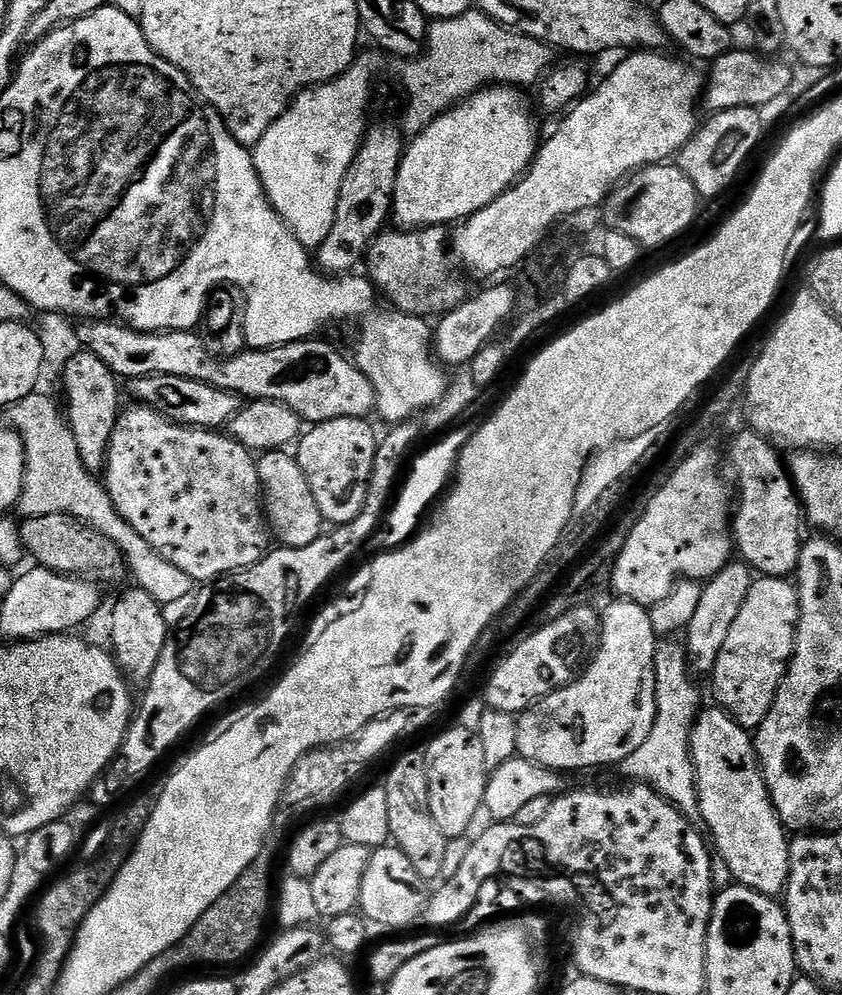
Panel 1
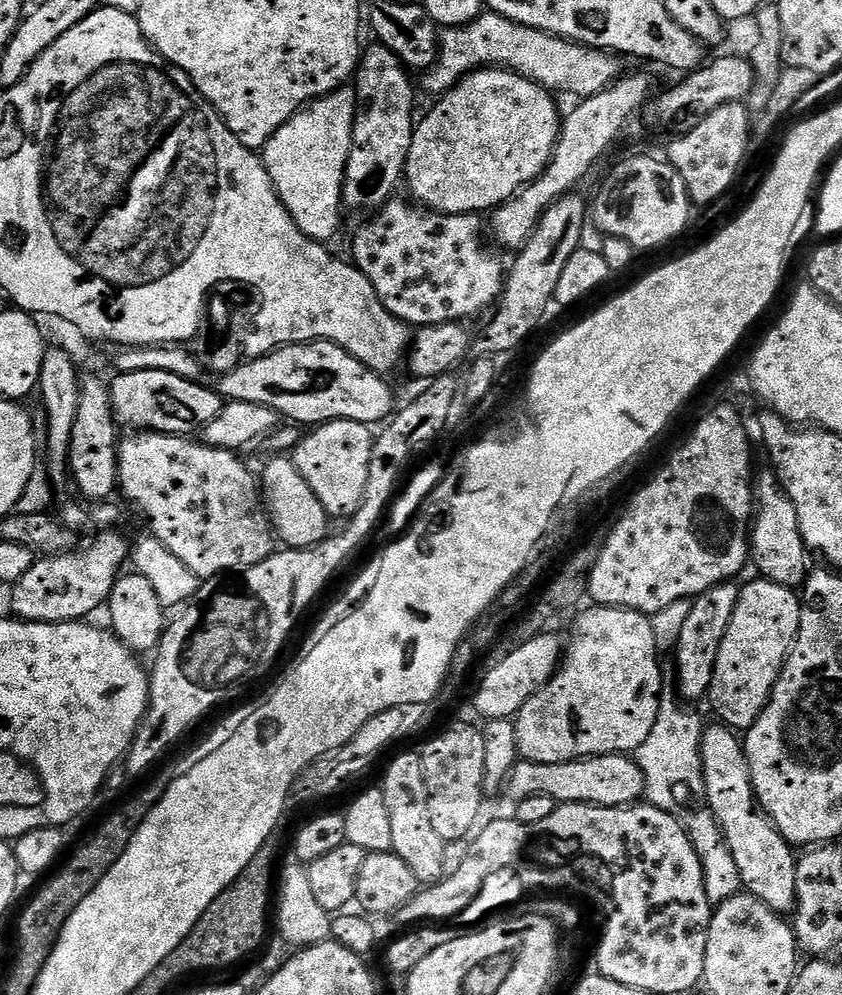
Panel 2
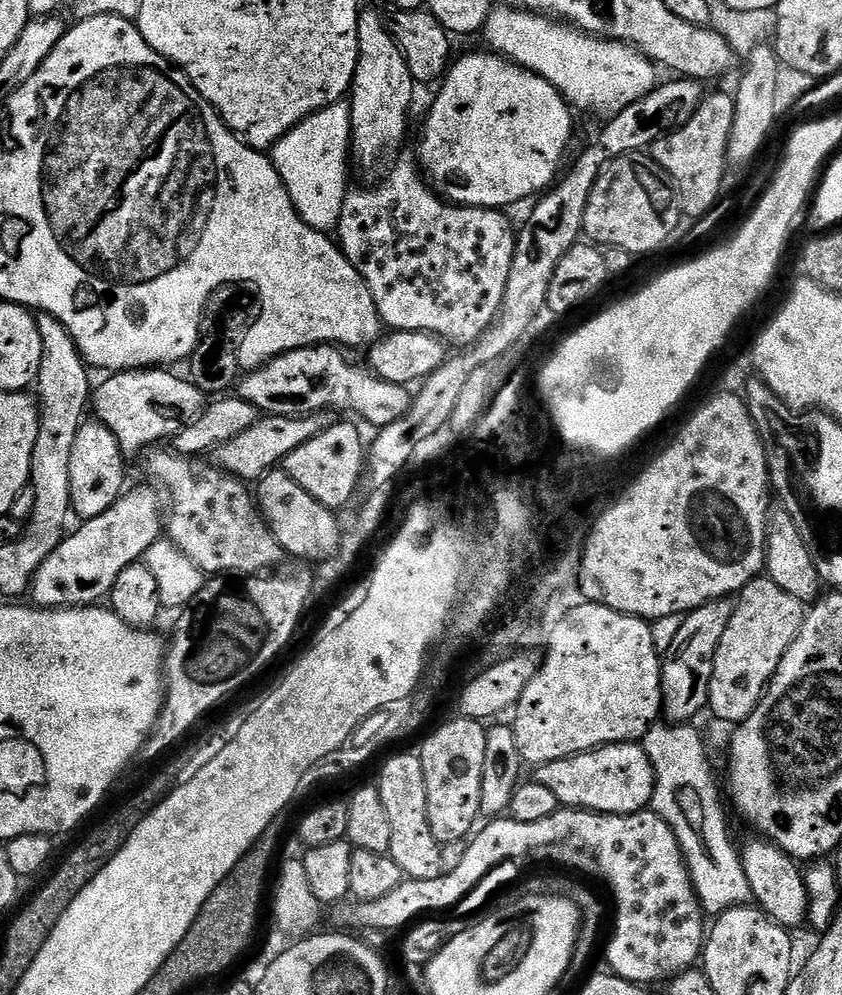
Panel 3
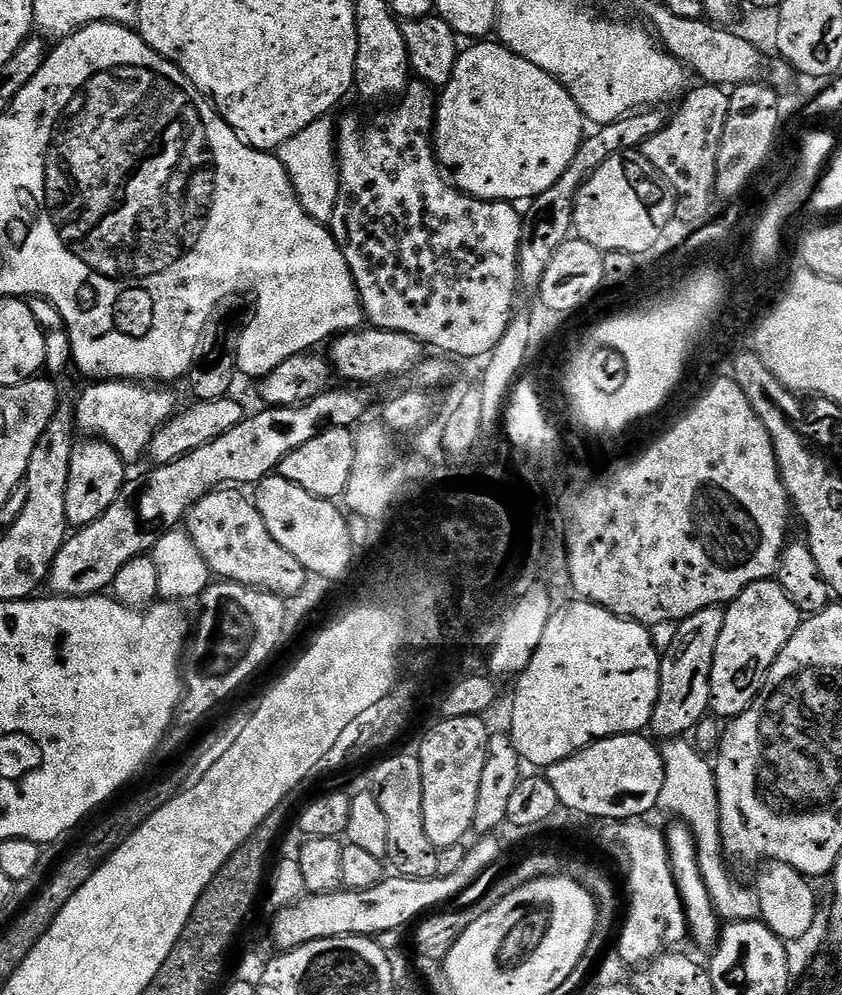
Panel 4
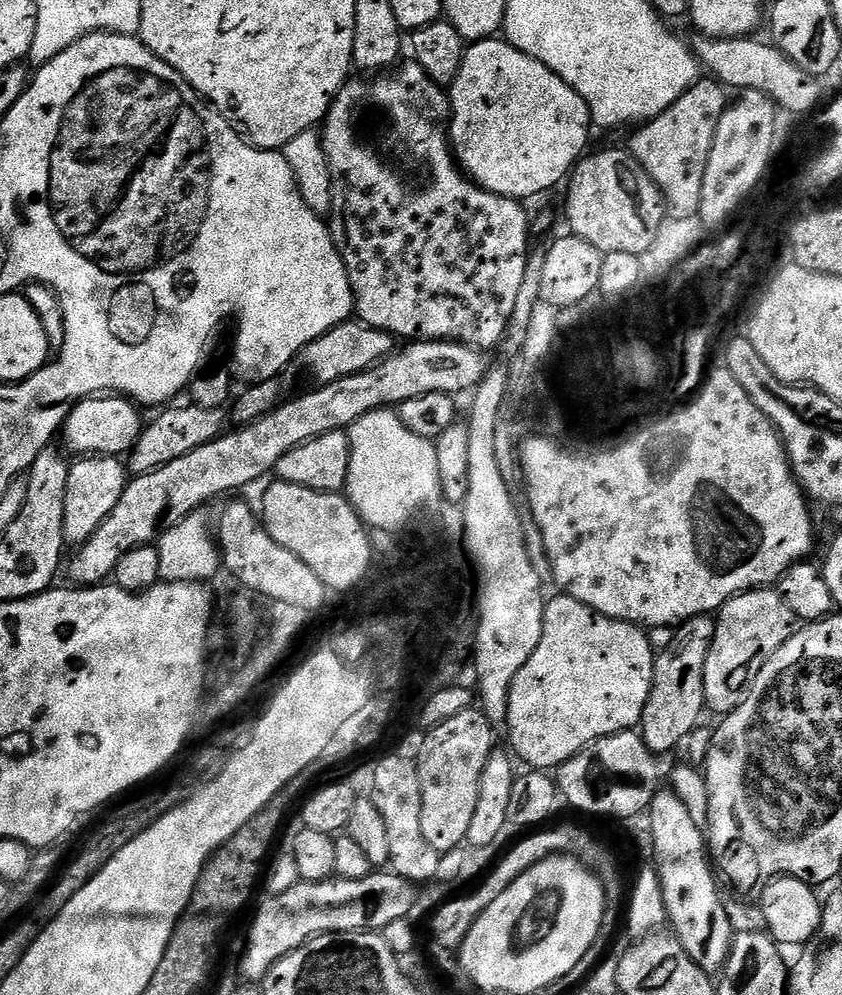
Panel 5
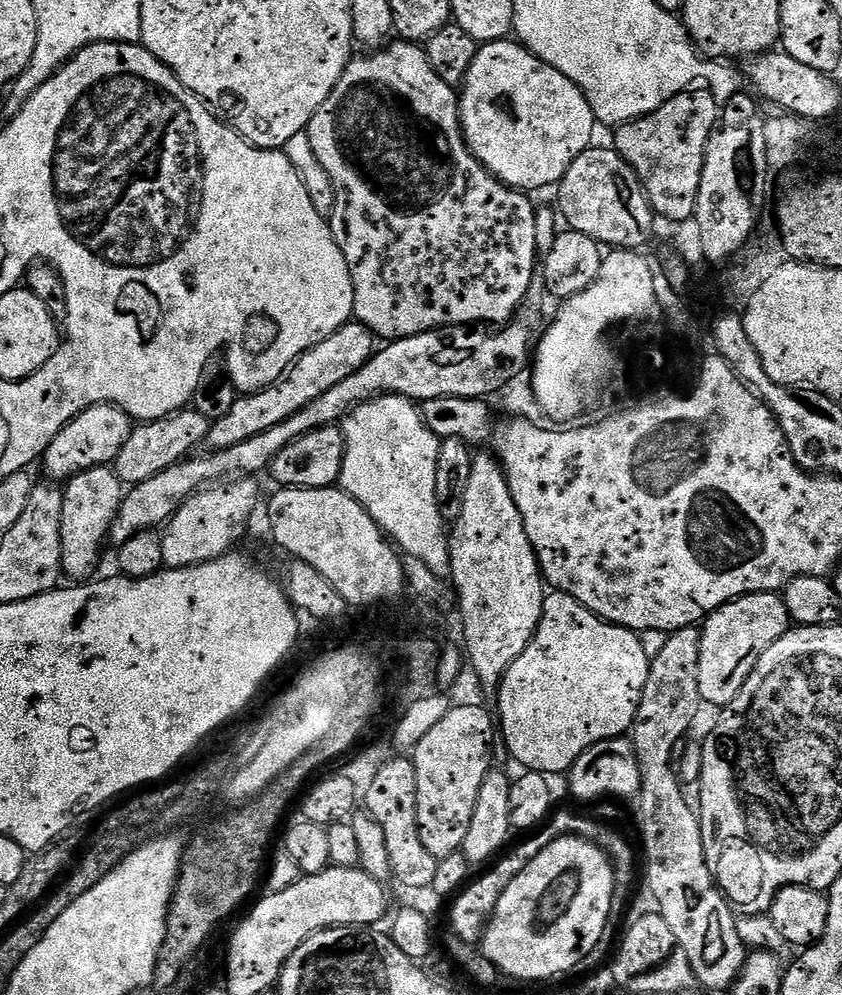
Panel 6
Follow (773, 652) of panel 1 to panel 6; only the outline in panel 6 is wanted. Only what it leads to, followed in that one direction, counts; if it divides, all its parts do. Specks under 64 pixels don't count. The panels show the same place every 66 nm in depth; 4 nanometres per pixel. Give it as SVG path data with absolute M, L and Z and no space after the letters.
M774 592L740 596L708 613L700 628L698 690L701 701L705 705L732 704L754 666L758 666L758 658L762 658L762 654L789 631L790 621L783 595Z

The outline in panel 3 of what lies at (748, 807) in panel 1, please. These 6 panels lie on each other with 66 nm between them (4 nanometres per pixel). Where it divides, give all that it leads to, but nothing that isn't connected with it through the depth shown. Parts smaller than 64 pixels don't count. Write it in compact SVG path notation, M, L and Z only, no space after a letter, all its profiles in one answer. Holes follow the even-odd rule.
M752 838L748 845L743 845L742 859L746 878L750 878L752 899L761 912L776 921L786 929L795 930L808 919L808 895L804 885L804 873L798 867L797 861L777 844L771 844L767 838ZM797 868L797 869L796 869Z

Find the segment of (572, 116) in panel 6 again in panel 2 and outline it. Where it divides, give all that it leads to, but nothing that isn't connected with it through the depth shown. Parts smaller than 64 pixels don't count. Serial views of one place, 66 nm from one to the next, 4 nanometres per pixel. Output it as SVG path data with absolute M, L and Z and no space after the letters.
M489 66L472 73L463 82L451 88L447 94L441 95L437 99L440 101L424 117L423 115L419 117L410 142L408 161L404 167L404 180L406 188L408 184L409 190L412 191L411 199L423 207L432 209L433 212L448 212L452 216L454 214L484 214L484 211L487 213L489 210L495 210L501 204L505 204L507 200L511 200L527 184L532 184L539 176L543 176L549 162L552 161L552 154L556 151L556 139L560 136L562 123L562 112L556 109L556 104L552 99L554 96L549 89L543 88L535 80L528 80L526 77L520 76L517 72L510 72L507 68Z

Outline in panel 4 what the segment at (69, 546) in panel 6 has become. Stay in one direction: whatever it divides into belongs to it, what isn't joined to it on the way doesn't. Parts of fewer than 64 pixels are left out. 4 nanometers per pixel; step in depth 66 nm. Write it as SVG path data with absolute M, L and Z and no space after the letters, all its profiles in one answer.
M84 438L73 447L70 458L70 478L66 486L66 518L73 529L94 522L110 510L126 483L126 465L114 446L105 440Z

